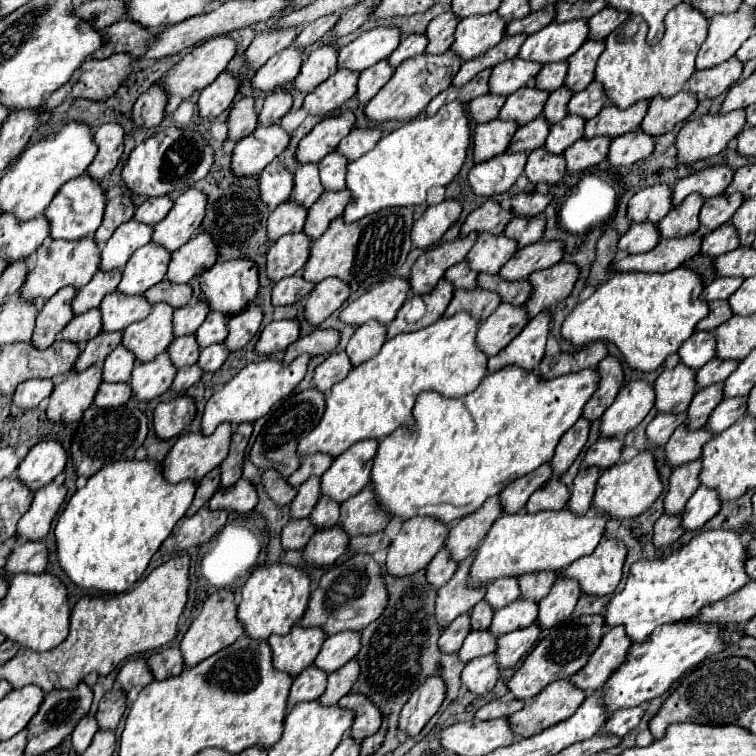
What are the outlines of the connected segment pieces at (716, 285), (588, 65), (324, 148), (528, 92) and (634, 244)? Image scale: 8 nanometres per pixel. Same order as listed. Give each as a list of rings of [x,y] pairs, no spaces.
[[[719,276],[719,278],[713,280],[713,284],[709,284],[709,286],[703,290],[701,298],[703,298],[705,302],[727,300],[727,298],[743,284],[743,280],[745,280],[745,278],[723,278],[723,276]]]
[[[587,40],[567,62],[569,62],[569,72],[565,78],[565,86],[571,88],[573,92],[585,90],[593,78],[595,78],[595,66],[605,50],[605,42],[597,40]]]
[[[351,110],[341,112],[339,116],[329,116],[321,120],[299,144],[297,158],[305,162],[321,162],[329,152],[335,152],[339,142],[353,130],[357,116]]]
[[[523,86],[513,92],[503,104],[499,116],[503,120],[517,120],[519,124],[527,124],[543,112],[543,106],[549,98],[549,92],[543,92],[535,86]]]
[[[633,222],[627,234],[619,240],[619,250],[627,254],[639,254],[649,252],[659,244],[661,236],[657,232],[657,226],[653,222]]]

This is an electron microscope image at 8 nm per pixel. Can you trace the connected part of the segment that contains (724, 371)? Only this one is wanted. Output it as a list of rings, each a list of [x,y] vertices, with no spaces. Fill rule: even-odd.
[[[713,358],[703,368],[697,370],[697,386],[705,388],[705,386],[711,386],[715,382],[725,382],[729,378],[729,374],[737,366],[739,366],[737,360],[719,360],[719,358]]]

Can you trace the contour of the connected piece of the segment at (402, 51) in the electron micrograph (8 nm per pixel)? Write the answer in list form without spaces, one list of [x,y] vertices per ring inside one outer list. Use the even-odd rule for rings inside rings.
[[[411,34],[411,36],[407,36],[401,44],[399,44],[399,48],[387,58],[389,62],[391,62],[391,66],[399,66],[403,60],[407,60],[407,58],[411,58],[411,56],[415,56],[415,54],[421,54],[421,52],[425,52],[425,48],[427,48],[427,42],[425,42],[425,34]]]

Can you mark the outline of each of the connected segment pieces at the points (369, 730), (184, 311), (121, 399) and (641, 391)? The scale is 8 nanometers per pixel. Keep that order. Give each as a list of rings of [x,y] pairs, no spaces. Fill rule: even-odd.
[[[349,692],[347,696],[343,696],[339,700],[339,706],[343,708],[351,708],[357,712],[353,728],[351,728],[351,736],[361,742],[363,738],[375,734],[381,726],[381,710],[365,696],[359,692]]]
[[[193,300],[193,302],[185,304],[185,306],[181,306],[179,310],[175,310],[175,314],[173,314],[175,336],[195,334],[197,328],[207,318],[207,314],[209,314],[209,306],[203,300]]]
[[[101,382],[99,392],[95,396],[95,404],[99,408],[115,408],[123,406],[133,396],[129,382]]]
[[[631,380],[619,392],[615,402],[607,408],[601,418],[601,434],[603,436],[625,436],[633,430],[655,406],[655,390],[653,384],[643,380]]]

